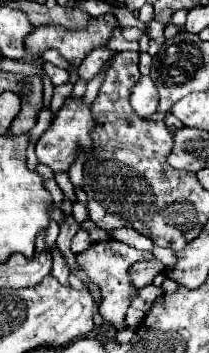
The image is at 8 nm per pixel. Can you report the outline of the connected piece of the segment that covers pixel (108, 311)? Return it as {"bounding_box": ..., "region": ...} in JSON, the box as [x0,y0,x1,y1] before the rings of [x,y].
{"bounding_box":[77,240,155,330],"region":[[[105,240],[105,242],[97,242],[97,244],[91,244],[85,252],[77,254],[77,262],[81,266],[81,270],[101,288],[101,294],[103,294],[103,302],[99,306],[99,314],[101,318],[111,324],[115,330],[123,330],[127,328],[125,326],[125,312],[131,304],[129,296],[135,292],[135,288],[131,286],[129,282],[129,274],[127,270],[135,264],[135,262],[141,262],[141,260],[155,260],[155,256],[151,252],[143,252],[143,250],[135,250],[123,242],[117,242],[117,240]]]}

